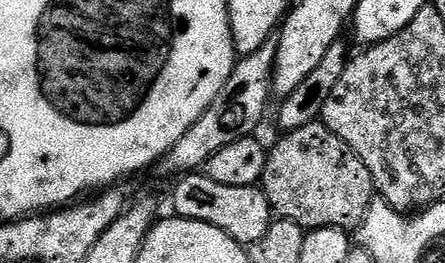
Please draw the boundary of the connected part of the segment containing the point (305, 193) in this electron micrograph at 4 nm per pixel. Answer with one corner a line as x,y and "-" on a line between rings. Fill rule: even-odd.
320,121
310,123
306,127
298,127
294,131
284,133
276,146
268,149
266,171
262,188
266,199
272,205
273,214
285,221
298,223
306,231
334,227
345,231
359,230
366,219
370,203
374,199
374,186
370,171
366,171
366,163
334,135

